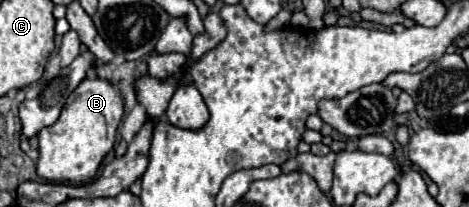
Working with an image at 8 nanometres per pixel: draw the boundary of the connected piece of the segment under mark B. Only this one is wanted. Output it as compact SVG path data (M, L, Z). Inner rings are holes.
M85 79L67 99L57 123L39 131L37 175L53 183L93 181L103 157L115 145L115 133L123 117L123 99L115 87L101 79Z

